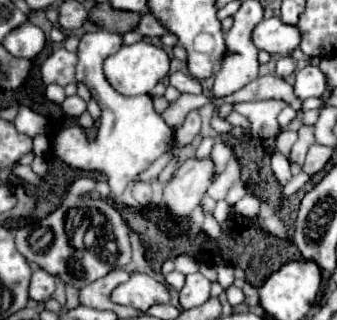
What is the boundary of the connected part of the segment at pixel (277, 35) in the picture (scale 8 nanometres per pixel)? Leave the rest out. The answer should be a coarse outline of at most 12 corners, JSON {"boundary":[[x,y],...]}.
{"boundary":[[280,17],[262,19],[252,41],[270,55],[290,55],[300,31]]}

